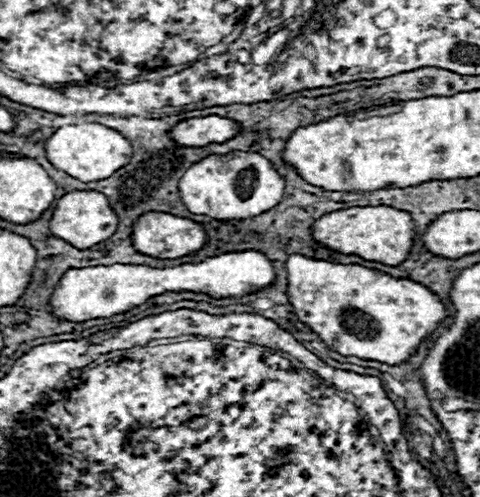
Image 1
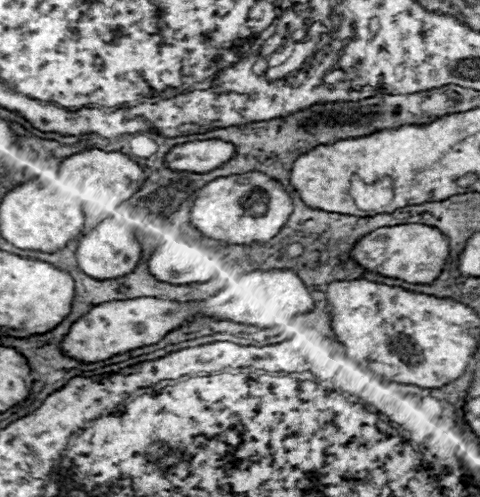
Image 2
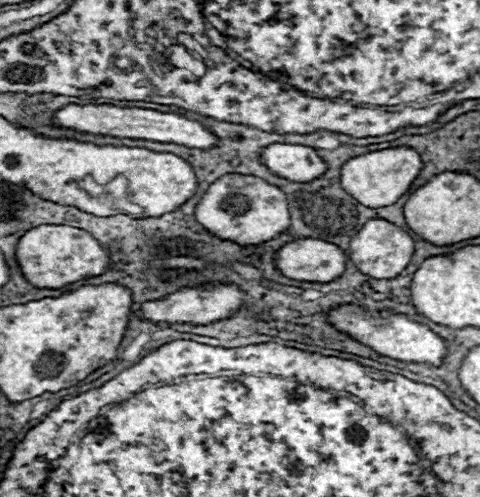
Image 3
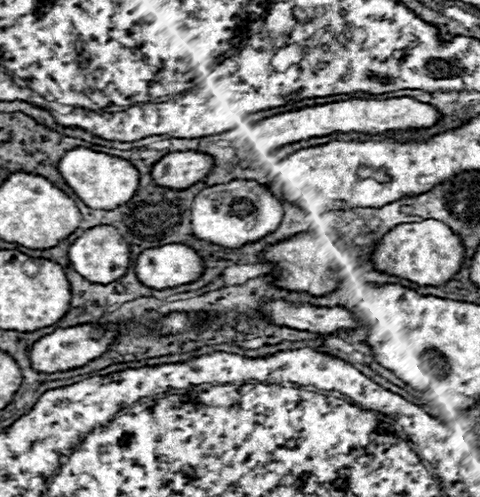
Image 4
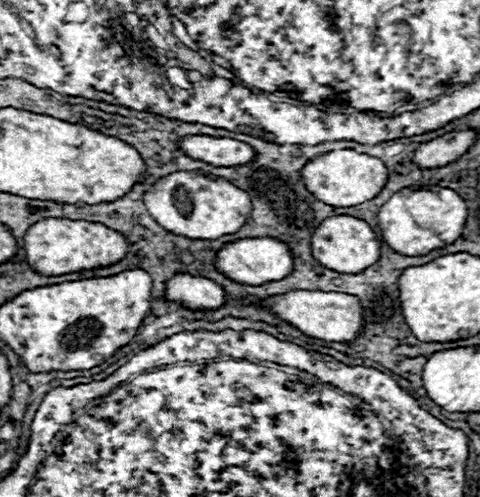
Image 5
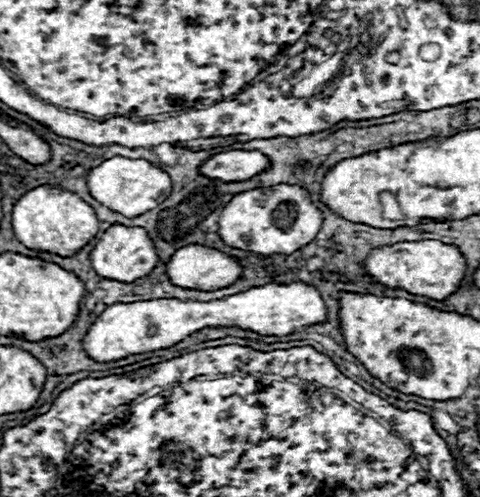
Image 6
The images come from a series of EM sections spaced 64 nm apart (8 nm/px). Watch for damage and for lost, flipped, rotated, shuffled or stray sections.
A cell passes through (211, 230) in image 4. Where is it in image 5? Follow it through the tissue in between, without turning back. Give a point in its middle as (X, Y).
(195, 207)

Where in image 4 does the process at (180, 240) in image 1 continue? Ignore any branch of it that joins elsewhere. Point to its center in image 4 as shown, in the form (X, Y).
(162, 268)

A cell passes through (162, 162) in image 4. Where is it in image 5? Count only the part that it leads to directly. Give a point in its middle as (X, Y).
(214, 151)

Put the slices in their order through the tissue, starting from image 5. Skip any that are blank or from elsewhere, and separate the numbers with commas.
5, 1, 6, 2, 3, 4

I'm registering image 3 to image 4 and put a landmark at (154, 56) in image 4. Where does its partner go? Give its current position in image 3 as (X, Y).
(329, 51)

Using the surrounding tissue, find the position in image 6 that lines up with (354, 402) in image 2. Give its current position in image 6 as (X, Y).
(362, 411)

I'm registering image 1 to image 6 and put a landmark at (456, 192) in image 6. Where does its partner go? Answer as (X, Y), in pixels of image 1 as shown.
(412, 159)

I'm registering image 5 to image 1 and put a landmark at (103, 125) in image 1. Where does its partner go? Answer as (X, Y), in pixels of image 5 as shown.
(334, 151)

